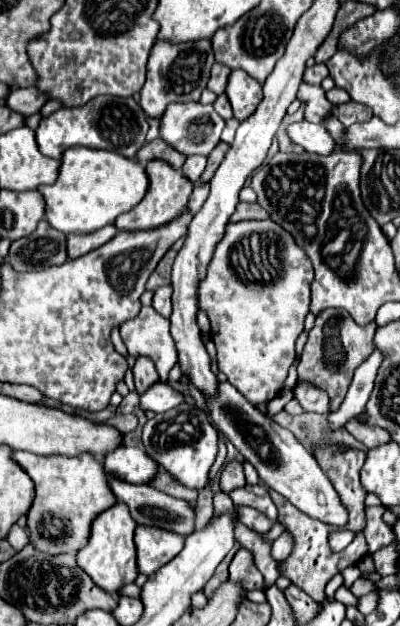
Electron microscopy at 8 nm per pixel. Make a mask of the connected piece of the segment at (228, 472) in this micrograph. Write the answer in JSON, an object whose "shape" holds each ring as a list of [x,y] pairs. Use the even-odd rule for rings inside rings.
{"shape":[[[238,460],[228,462],[220,472],[220,490],[230,494],[232,490],[236,490],[244,484],[246,484],[246,480],[244,480],[244,472],[242,472],[242,462],[238,462]]]}

